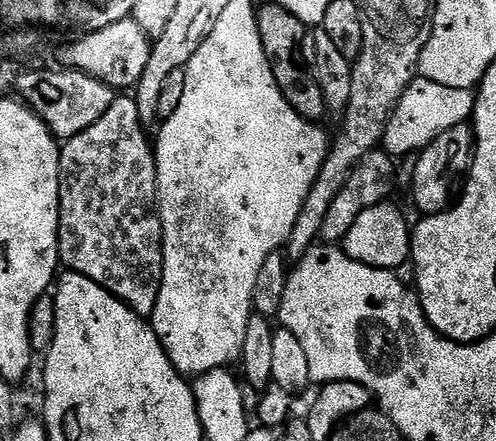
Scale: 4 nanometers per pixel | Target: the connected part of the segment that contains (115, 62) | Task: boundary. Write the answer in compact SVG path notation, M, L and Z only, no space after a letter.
M131 18L122 22L114 22L114 26L106 26L106 30L89 32L76 38L60 52L60 60L65 69L90 74L90 78L98 78L98 82L106 82L113 90L135 89L138 78L142 78L142 70L146 70L146 62L150 62L152 41Z

